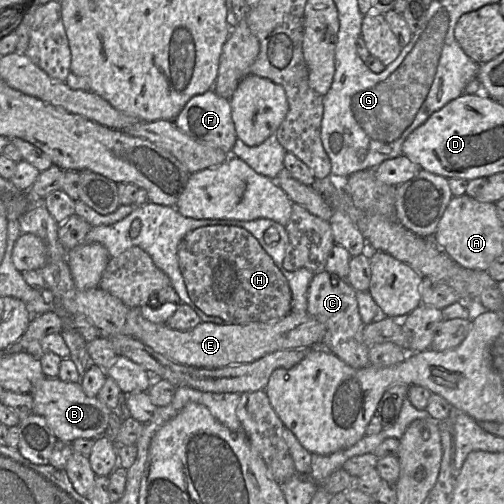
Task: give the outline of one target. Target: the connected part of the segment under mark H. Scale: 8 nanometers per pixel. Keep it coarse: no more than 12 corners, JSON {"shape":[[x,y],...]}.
{"shape":[[239,226],[178,245],[190,299],[228,324],[291,312],[288,281]]}

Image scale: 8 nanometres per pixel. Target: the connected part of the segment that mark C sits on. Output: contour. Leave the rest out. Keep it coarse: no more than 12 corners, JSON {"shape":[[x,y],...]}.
{"shape":[[314,274],[307,312],[325,326],[324,349],[353,368],[370,365],[356,290]]}

